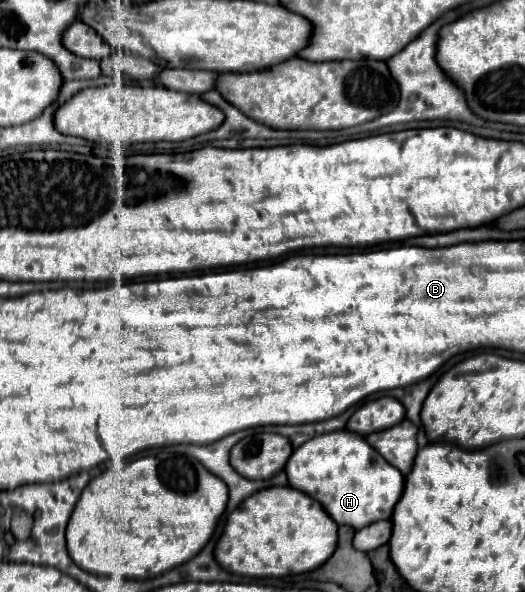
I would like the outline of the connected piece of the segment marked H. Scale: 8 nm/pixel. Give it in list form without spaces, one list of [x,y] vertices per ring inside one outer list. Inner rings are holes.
[[[334,431],[318,435],[300,445],[286,463],[290,487],[312,495],[324,511],[338,523],[354,529],[380,519],[390,519],[404,489],[404,475],[396,471],[378,451],[352,431]]]

